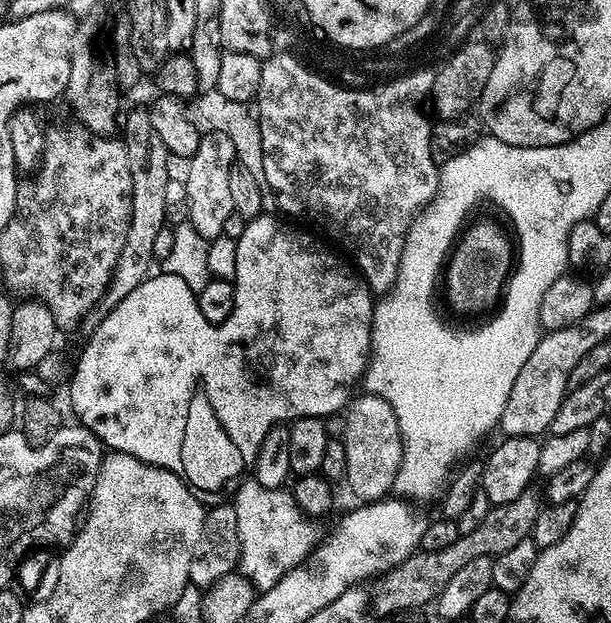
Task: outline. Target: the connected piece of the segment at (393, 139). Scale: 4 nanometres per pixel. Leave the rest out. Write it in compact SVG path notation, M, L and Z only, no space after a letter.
M274 52L261 63L255 113L263 144L264 185L277 195L278 207L282 211L285 209L287 213L294 214L297 218L318 218L325 225L326 232L337 237L338 244L336 245L352 259L374 295L380 296L388 292L395 282L409 226L416 218L418 210L423 209L437 191L439 162L433 156L431 122L425 119L426 111L423 106L413 106L413 102L401 102L401 98L397 98L397 86L389 86L389 90L377 90L377 94L345 94L340 90L332 90L332 86L325 86L324 83L317 82L317 78L310 78L301 66L294 65L293 61L284 58L281 52Z

